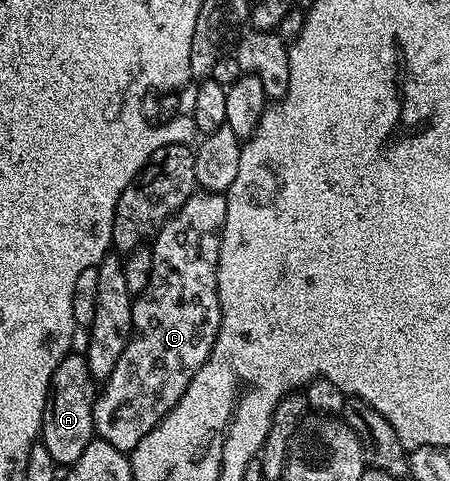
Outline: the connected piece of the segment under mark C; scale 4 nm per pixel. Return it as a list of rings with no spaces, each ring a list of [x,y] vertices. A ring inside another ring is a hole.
[[[196,191],[187,199],[184,207],[177,209],[171,217],[158,226],[158,234],[152,238],[152,269],[150,281],[147,283],[146,289],[134,297],[134,306],[132,307],[132,327],[134,331],[130,334],[130,342],[124,347],[120,359],[116,359],[116,367],[112,367],[112,375],[106,377],[104,382],[104,388],[106,390],[103,393],[101,390],[94,398],[95,434],[101,440],[112,443],[112,447],[123,451],[131,451],[130,449],[134,448],[134,450],[137,450],[149,438],[146,436],[149,433],[151,436],[157,430],[159,421],[170,412],[172,407],[176,407],[176,403],[184,395],[188,383],[196,375],[196,371],[200,371],[200,367],[208,359],[208,355],[216,343],[216,335],[220,331],[220,319],[222,318],[222,308],[220,307],[220,299],[218,298],[218,271],[220,268],[220,258],[224,244],[224,230],[227,220],[228,201],[223,194]]]

